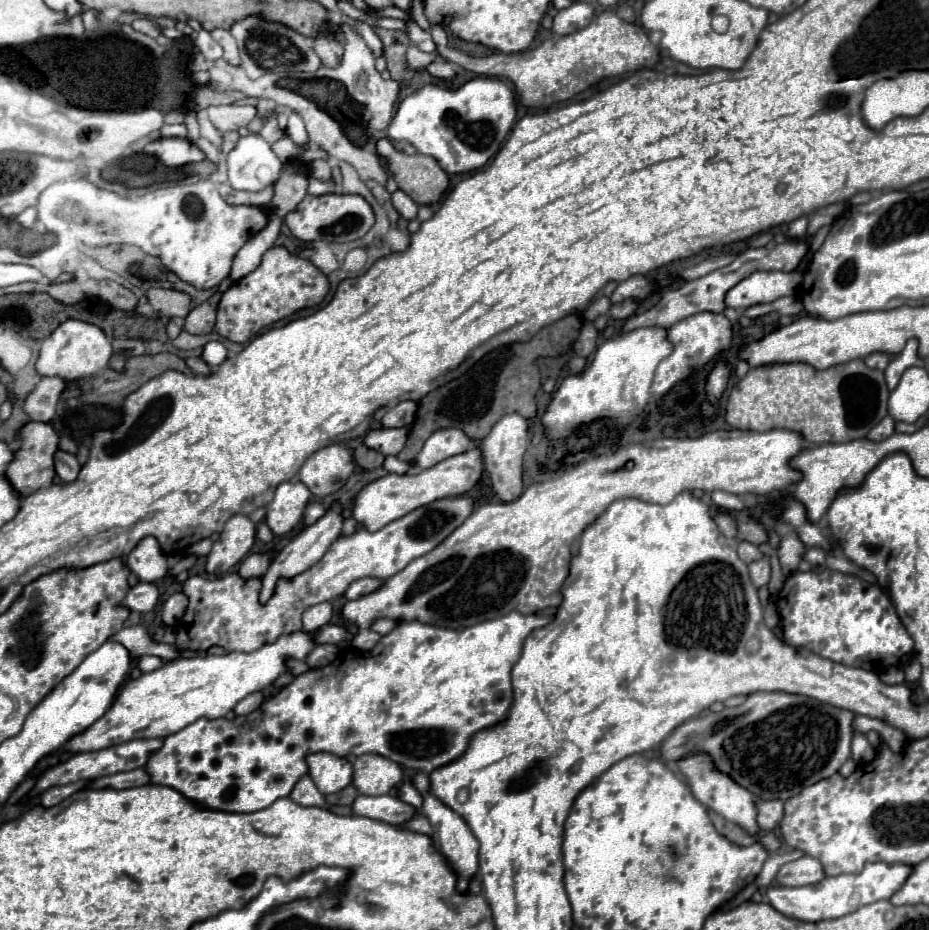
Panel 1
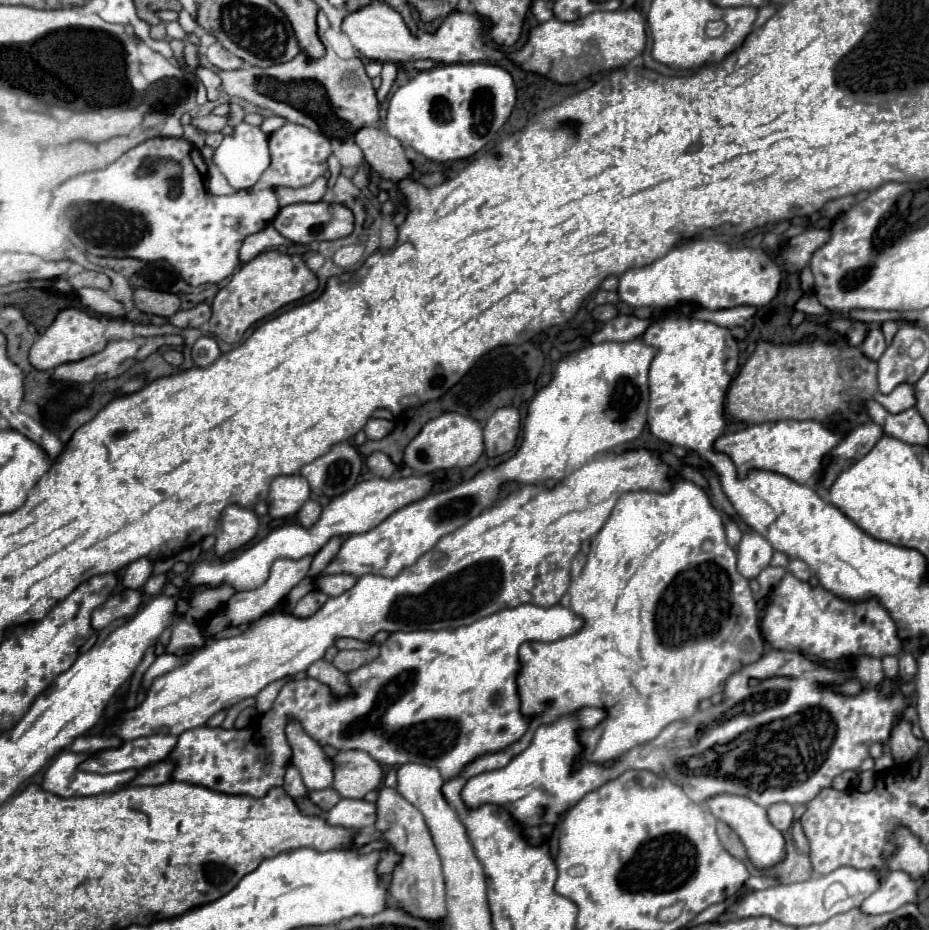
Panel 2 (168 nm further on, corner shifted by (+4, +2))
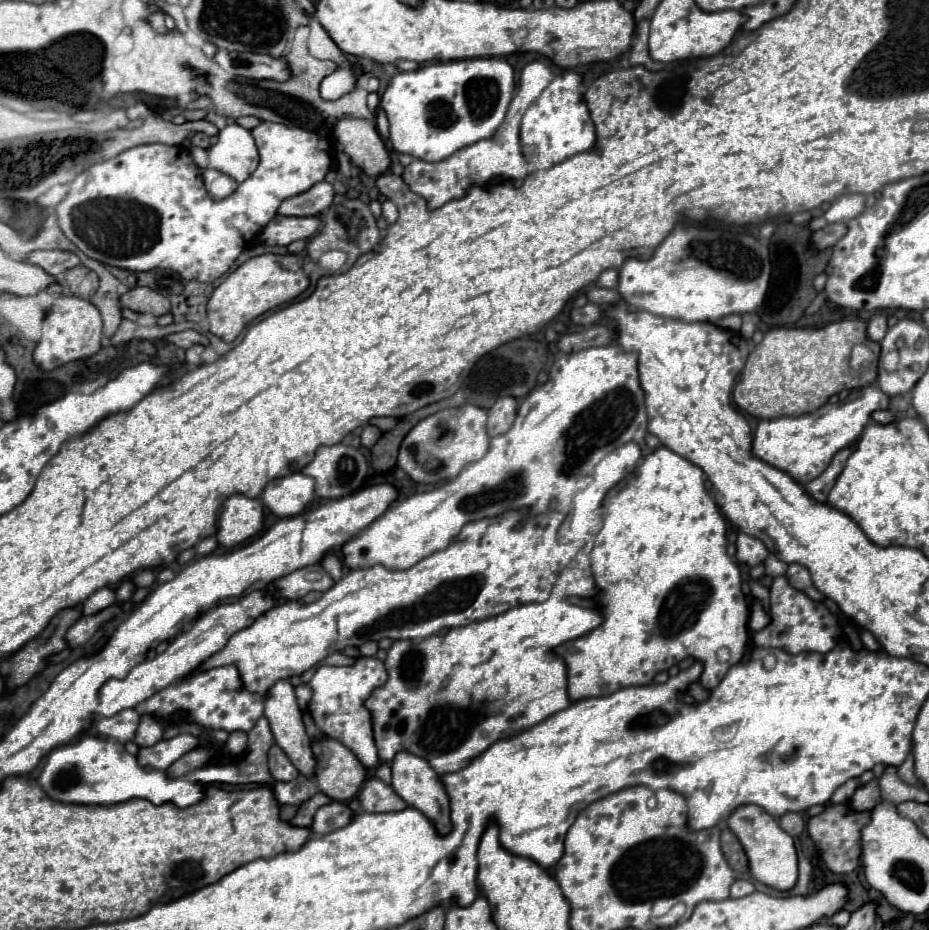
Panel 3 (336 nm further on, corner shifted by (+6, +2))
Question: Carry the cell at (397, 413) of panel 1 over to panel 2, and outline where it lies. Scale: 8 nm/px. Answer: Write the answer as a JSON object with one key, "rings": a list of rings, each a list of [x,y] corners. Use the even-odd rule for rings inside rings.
{"rings":[[[368,420],[366,426],[364,426],[364,432],[368,436],[368,440],[382,440],[384,436],[388,436],[394,428],[394,422],[388,422],[388,420]]]}

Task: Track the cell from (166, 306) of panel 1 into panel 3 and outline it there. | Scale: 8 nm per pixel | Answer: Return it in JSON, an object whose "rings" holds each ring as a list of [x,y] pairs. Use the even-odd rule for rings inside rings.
{"rings":[[[132,288],[120,298],[122,308],[130,308],[136,312],[152,312],[154,316],[164,316],[170,312],[170,300],[150,288]]]}

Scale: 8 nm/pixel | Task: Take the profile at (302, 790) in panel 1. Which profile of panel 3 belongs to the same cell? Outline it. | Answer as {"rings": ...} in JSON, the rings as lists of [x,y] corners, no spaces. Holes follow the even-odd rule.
{"rings":[[[272,744],[268,752],[268,766],[270,766],[272,778],[278,782],[290,782],[298,776],[298,770],[292,766],[292,762],[286,758],[286,754],[278,744]]]}

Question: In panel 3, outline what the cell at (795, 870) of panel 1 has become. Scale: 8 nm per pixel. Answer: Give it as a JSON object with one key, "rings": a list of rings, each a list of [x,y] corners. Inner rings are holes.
{"rings":[[[736,880],[730,888],[730,898],[742,898],[742,896],[748,896],[754,892],[754,884],[750,880]]]}

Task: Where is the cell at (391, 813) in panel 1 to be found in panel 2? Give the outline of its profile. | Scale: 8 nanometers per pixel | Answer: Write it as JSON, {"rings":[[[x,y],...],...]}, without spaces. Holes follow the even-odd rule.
{"rings":[[[342,798],[326,816],[330,826],[342,826],[348,830],[370,830],[376,822],[376,804],[364,800]]]}

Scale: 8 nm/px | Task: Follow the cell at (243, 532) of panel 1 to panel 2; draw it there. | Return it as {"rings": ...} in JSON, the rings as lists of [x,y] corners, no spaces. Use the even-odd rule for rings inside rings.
{"rings":[[[238,504],[226,506],[218,522],[214,552],[218,556],[224,556],[228,552],[242,548],[256,536],[258,524],[258,516],[252,508],[244,508]]]}

